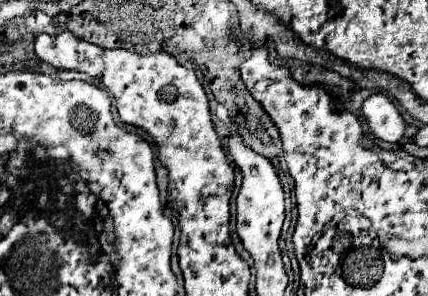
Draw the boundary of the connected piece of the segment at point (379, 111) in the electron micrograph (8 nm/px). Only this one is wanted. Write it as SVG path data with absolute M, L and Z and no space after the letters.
M384 93L370 95L362 105L362 115L366 117L366 123L370 131L388 143L400 141L404 135L404 119L400 111L394 107L394 103Z

